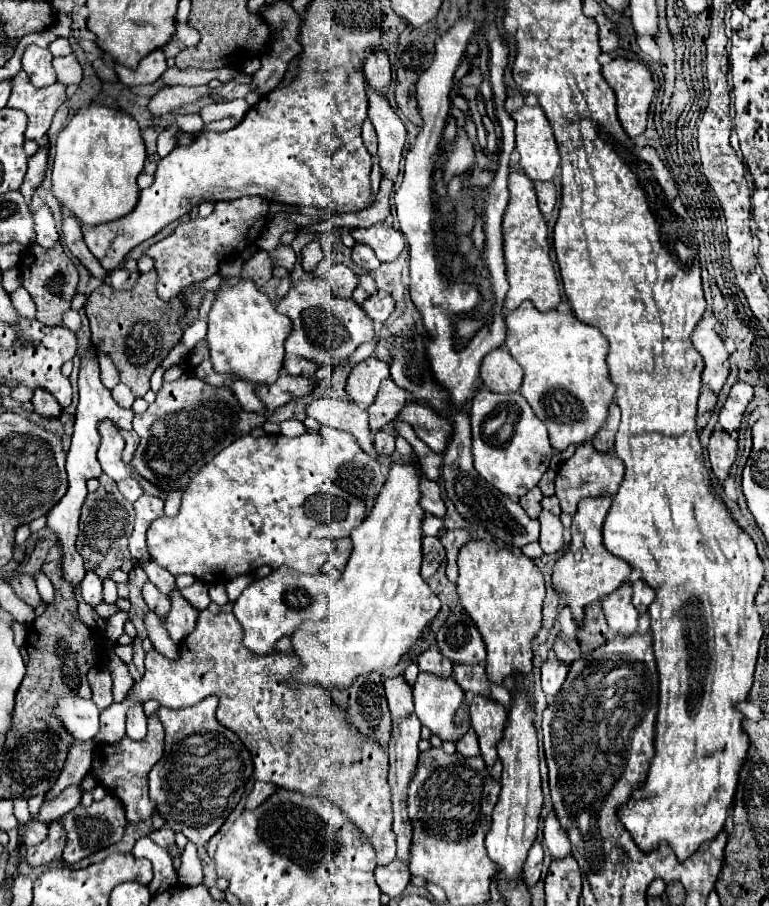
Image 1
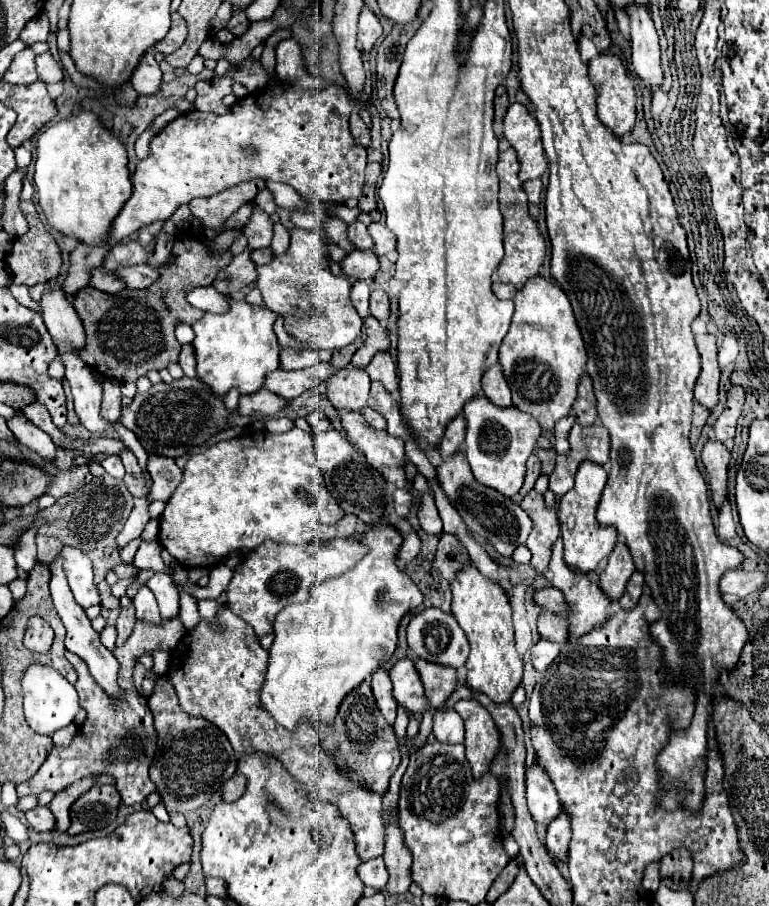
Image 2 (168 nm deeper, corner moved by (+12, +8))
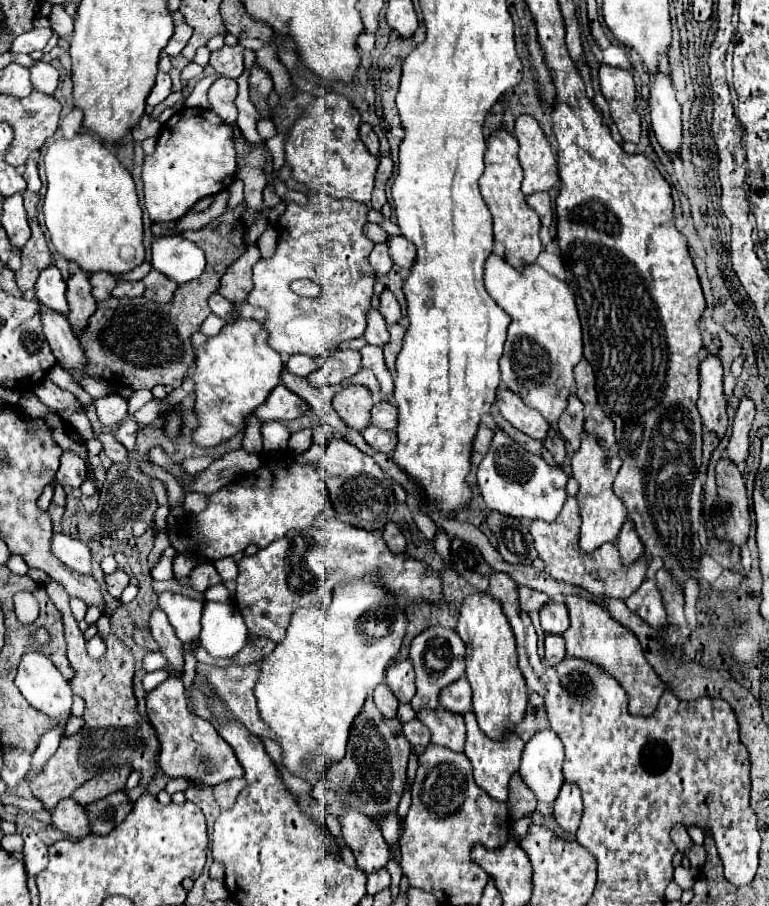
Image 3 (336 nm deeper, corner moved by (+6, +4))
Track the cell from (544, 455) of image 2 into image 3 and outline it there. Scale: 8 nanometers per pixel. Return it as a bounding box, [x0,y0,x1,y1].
[543,436,565,464]

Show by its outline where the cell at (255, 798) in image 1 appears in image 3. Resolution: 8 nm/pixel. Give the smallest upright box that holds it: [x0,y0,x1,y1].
[215,778,245,810]

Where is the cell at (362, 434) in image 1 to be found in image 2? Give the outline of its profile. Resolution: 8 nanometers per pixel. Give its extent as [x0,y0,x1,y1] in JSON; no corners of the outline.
[339,410,405,488]

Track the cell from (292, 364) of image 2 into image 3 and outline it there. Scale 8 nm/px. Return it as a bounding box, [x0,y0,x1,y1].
[293,354,325,376]

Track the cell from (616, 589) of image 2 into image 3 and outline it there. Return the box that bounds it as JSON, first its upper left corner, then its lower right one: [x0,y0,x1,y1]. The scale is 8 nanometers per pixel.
[617,522,643,566]

